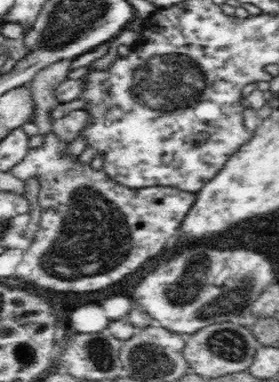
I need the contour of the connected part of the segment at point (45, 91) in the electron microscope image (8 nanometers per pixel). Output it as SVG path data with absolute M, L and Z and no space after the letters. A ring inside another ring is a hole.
M56 60L48 64L46 68L38 70L35 78L28 84L31 96L35 102L35 124L38 127L38 135L42 137L44 144L45 136L51 132L51 123L48 121L48 112L58 106L53 92L60 83L67 79L67 74L72 70L72 60Z

